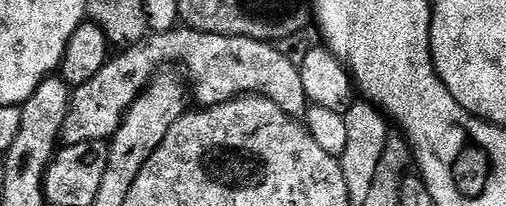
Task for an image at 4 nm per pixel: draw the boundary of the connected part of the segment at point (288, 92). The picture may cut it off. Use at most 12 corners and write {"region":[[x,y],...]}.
{"region":[[175,28],[109,57],[72,90],[64,146],[111,140],[181,62],[197,107],[241,96],[310,110],[270,42]]}

